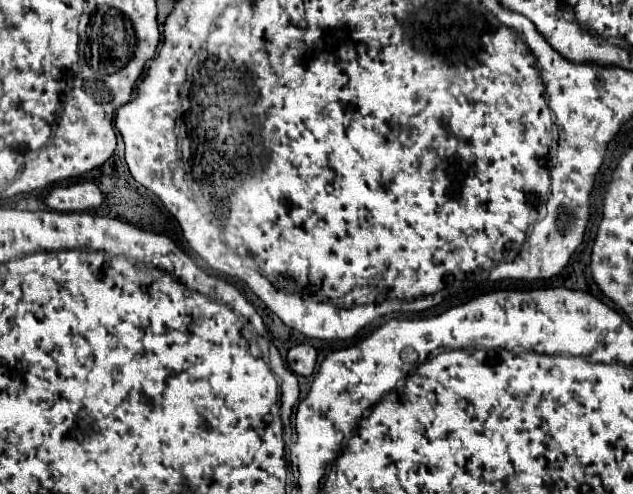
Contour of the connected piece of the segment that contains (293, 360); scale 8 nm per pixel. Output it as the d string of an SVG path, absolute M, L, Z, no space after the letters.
M307 343L297 345L297 347L289 349L287 363L289 363L291 371L295 371L297 375L309 377L315 369L315 363L317 363L317 351L315 351L315 347L311 347Z

